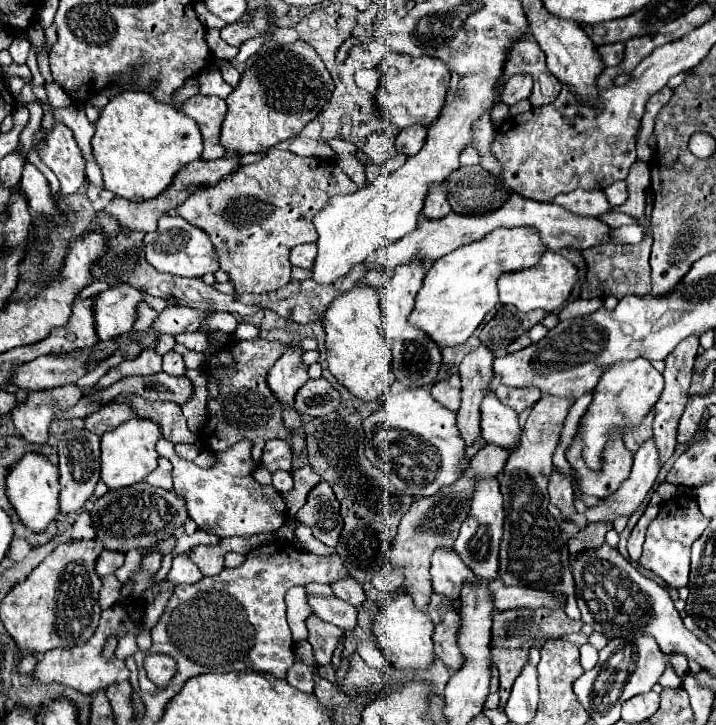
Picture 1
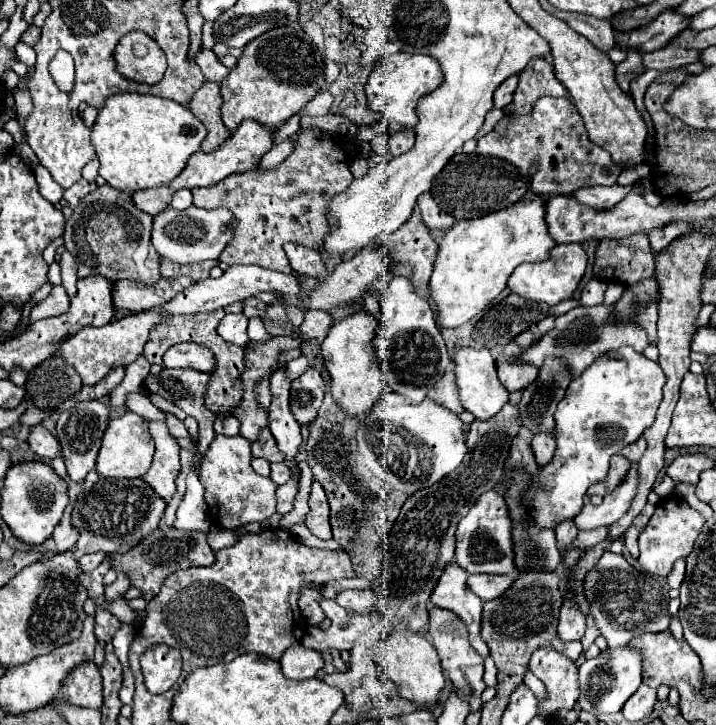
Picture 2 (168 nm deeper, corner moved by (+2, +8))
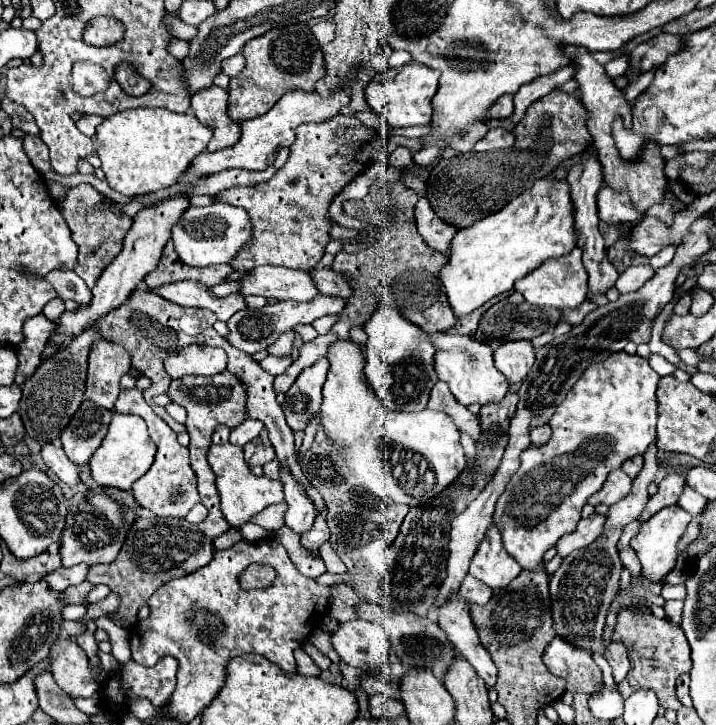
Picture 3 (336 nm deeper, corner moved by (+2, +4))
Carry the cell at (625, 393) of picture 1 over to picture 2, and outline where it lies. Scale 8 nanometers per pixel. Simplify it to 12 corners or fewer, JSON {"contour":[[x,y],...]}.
{"contour":[[620,347],[558,403],[556,455],[526,493],[538,527],[574,519],[654,421],[666,375]]}

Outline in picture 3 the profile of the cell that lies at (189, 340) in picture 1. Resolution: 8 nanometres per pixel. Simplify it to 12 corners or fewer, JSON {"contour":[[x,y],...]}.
{"contour":[[212,445],[222,513],[232,527],[284,501],[282,483],[256,477],[242,447]]}

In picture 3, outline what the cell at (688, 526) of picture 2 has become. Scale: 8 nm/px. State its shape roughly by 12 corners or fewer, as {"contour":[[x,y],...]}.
{"contour":[[670,505],[640,525],[630,547],[642,577],[674,569],[692,515]]}

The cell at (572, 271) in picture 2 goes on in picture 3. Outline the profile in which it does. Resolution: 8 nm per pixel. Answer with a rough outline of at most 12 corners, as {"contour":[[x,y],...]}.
{"contour":[[582,251],[546,259],[514,283],[528,303],[576,309],[588,293]]}

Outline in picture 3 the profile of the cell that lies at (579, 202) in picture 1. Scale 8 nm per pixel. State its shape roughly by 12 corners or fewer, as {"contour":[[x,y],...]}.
{"contour":[[602,187],[598,213],[608,225],[642,217],[628,193]]}

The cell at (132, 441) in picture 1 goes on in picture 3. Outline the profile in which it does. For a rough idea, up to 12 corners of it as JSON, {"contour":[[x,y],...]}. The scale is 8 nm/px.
{"contour":[[114,413],[88,463],[100,487],[130,491],[156,445],[138,415]]}

